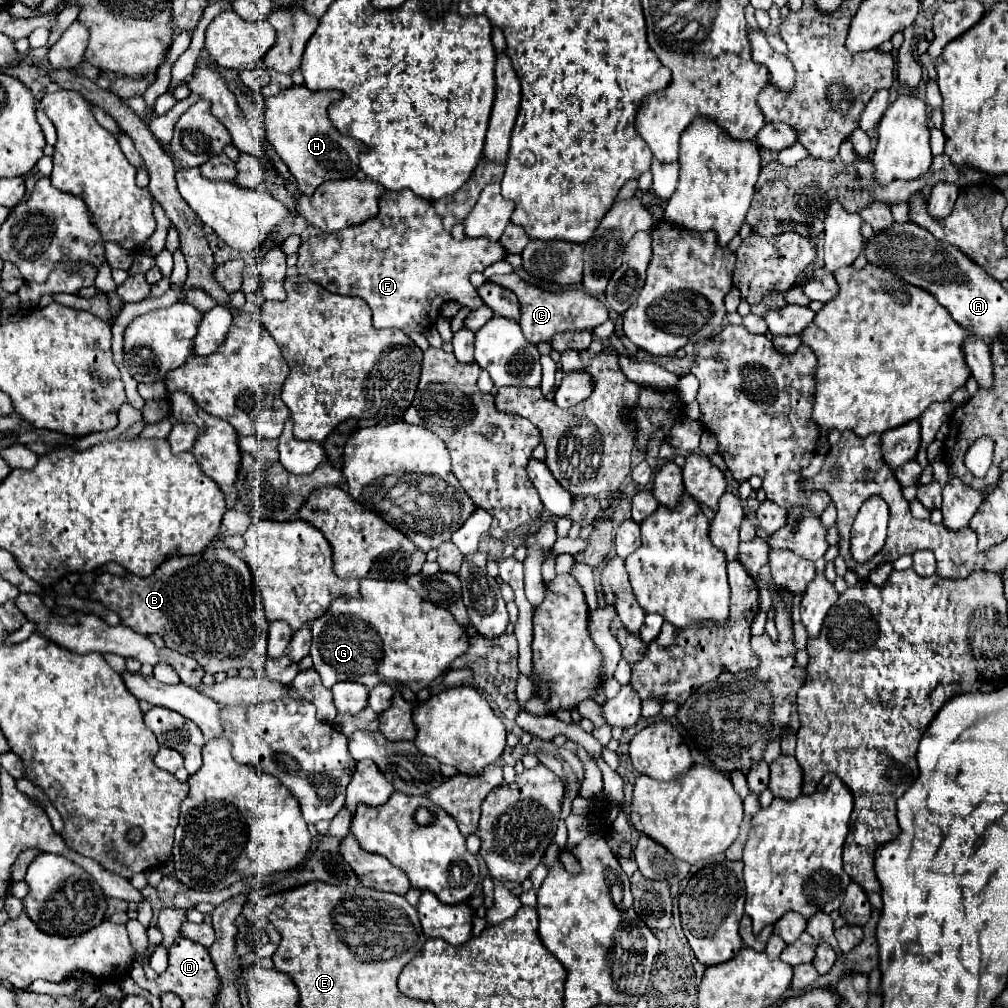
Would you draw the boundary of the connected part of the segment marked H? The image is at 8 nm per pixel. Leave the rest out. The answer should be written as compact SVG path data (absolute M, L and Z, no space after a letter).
M305 84L283 88L273 96L265 96L265 116L267 116L267 140L279 158L287 164L297 180L301 194L311 196L317 186L327 180L355 178L359 172L359 152L365 148L353 140L345 138L335 130L327 118L327 106L341 96L337 90L307 90Z

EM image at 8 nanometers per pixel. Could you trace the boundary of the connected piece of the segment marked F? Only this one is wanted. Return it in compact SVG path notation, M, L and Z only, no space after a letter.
M401 190L399 194L383 194L379 200L379 214L359 226L331 234L319 232L315 226L307 226L301 234L297 270L329 292L363 298L373 310L375 328L399 328L409 334L423 332L423 328L431 326L439 318L439 308L449 300L457 300L469 308L483 306L483 300L477 298L477 290L469 282L469 274L483 272L487 266L505 260L505 256L507 250L503 250L499 240L491 242L487 238L465 238L457 242L449 232L445 232L441 216L435 212L431 202L411 194L411 190Z

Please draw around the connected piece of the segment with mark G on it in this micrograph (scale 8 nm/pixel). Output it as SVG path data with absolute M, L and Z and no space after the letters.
M363 578L359 584L359 598L337 598L331 602L323 618L315 618L315 622L311 622L313 640L309 654L313 658L313 668L323 680L323 686L331 688L337 682L349 680L373 688L375 684L387 682L391 686L407 684L413 692L419 692L467 650L467 630L459 626L445 608L425 602L411 586L407 586L407 582Z

